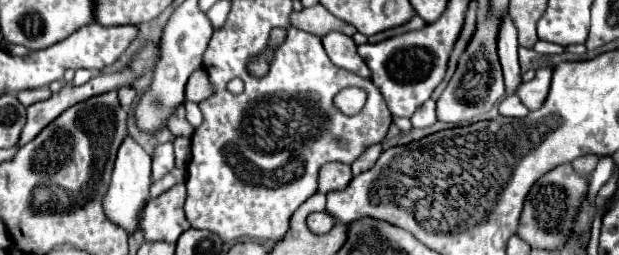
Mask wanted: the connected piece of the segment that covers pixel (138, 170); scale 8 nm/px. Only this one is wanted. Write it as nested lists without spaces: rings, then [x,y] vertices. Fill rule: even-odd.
[[[128,137],[120,151],[118,151],[118,159],[116,159],[116,165],[114,165],[114,173],[112,173],[112,181],[110,181],[110,187],[108,187],[108,193],[102,201],[104,205],[104,213],[106,217],[122,227],[128,235],[136,233],[140,229],[140,213],[142,209],[146,207],[148,203],[148,189],[150,189],[150,157],[148,153],[132,139]]]

